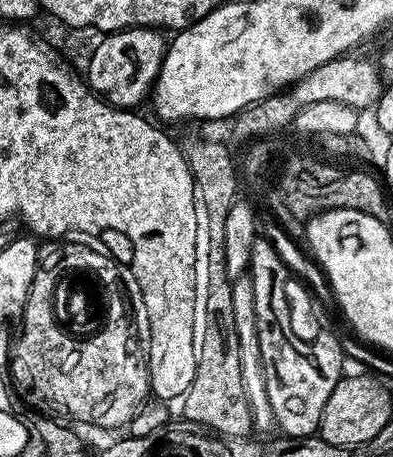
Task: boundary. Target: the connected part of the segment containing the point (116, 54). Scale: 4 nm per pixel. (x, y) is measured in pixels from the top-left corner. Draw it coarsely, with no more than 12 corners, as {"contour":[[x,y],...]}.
{"contour":[[145,26],[108,33],[87,84],[116,108],[146,103],[169,45]]}

